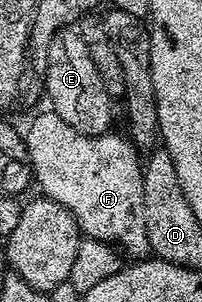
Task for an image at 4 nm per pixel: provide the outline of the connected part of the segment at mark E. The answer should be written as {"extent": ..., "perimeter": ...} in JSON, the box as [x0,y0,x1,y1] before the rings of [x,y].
{"extent":[46,27,114,136],"perimeter":[[[73,27],[62,28],[54,34],[46,51],[46,96],[50,99],[49,107],[72,130],[80,130],[80,134],[103,136],[111,131],[114,120],[112,98],[96,71],[92,62],[92,54],[88,54],[88,46],[84,46],[80,34]]]}

